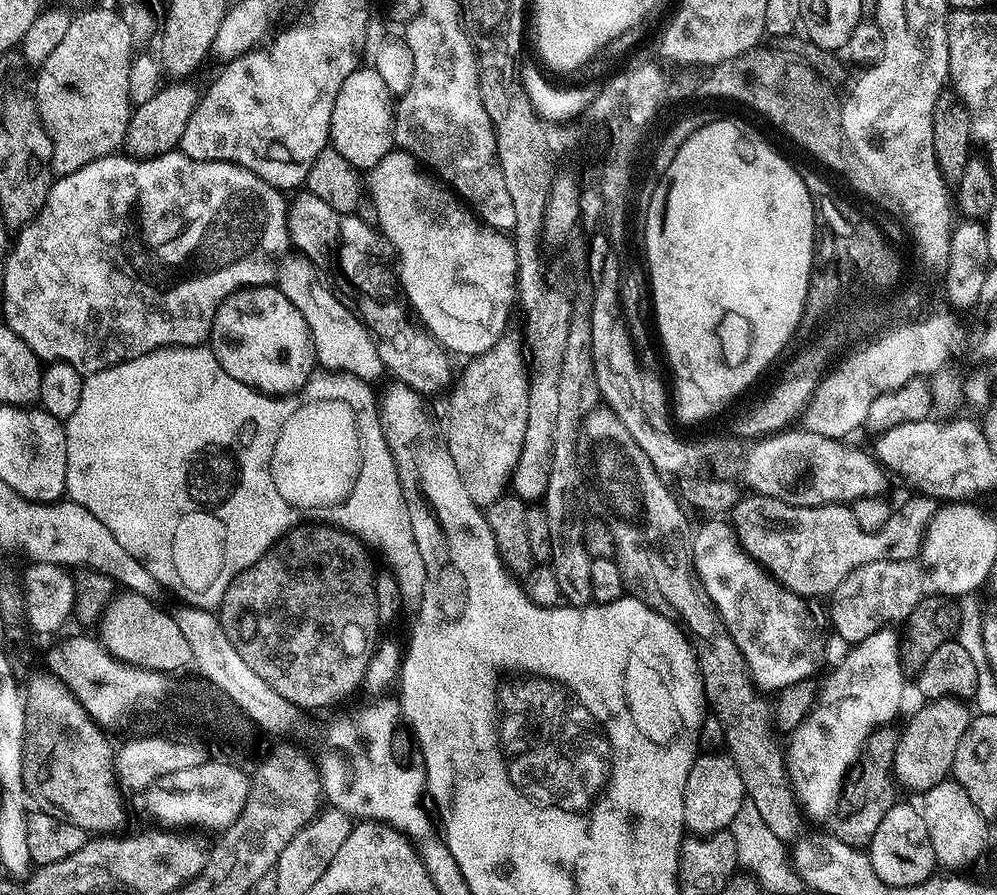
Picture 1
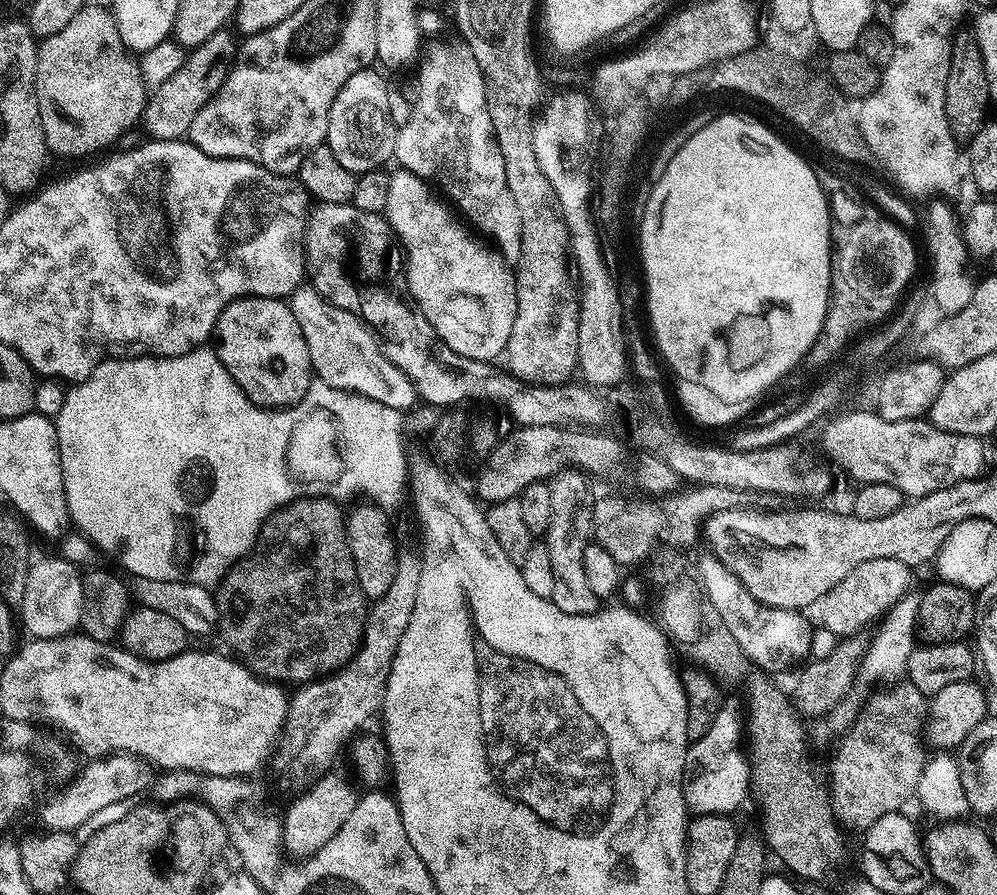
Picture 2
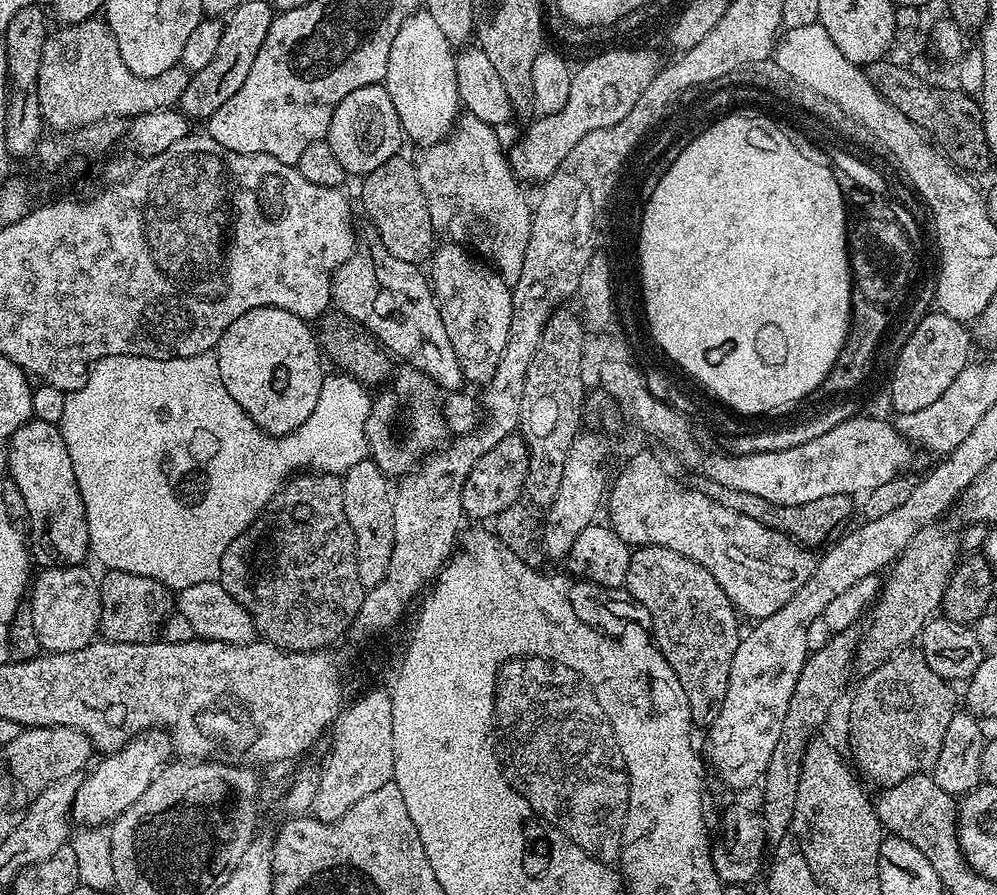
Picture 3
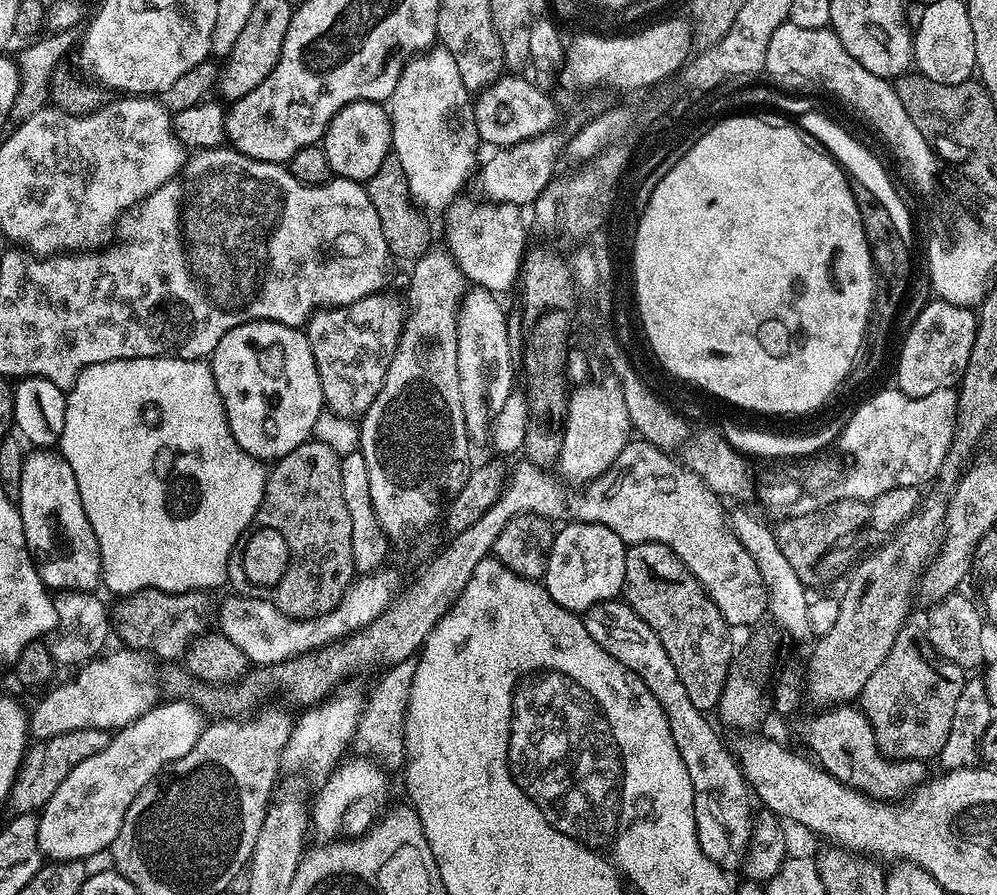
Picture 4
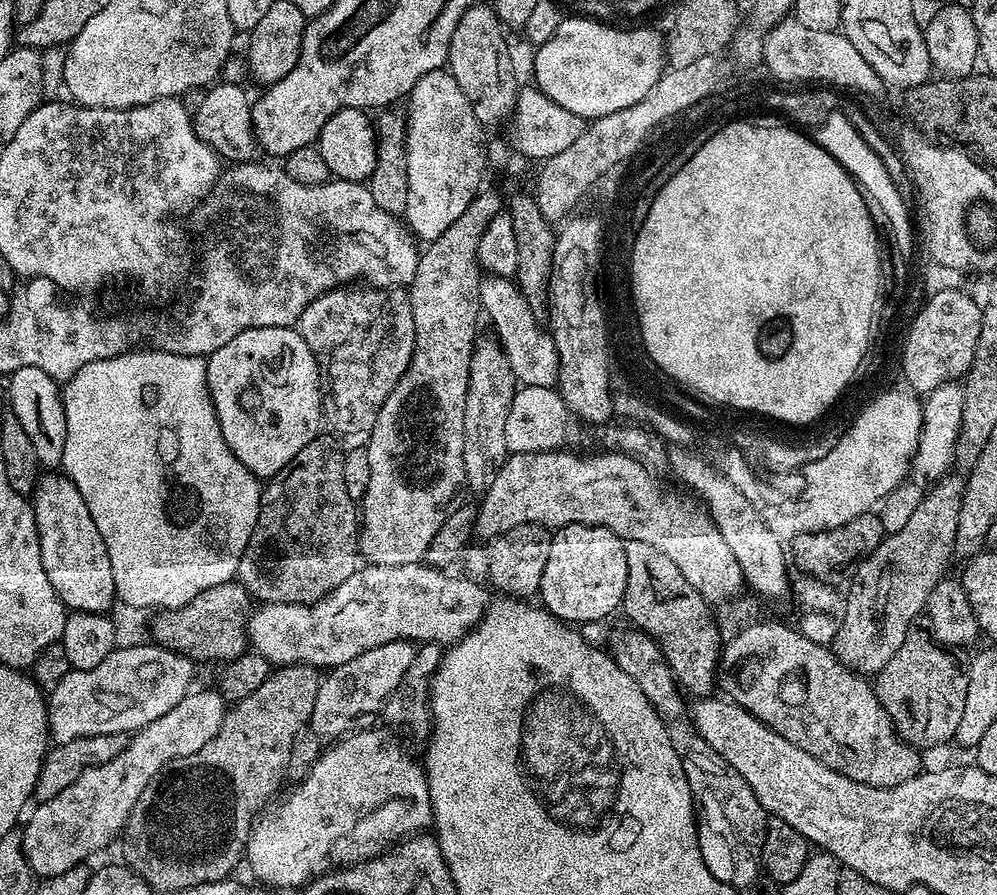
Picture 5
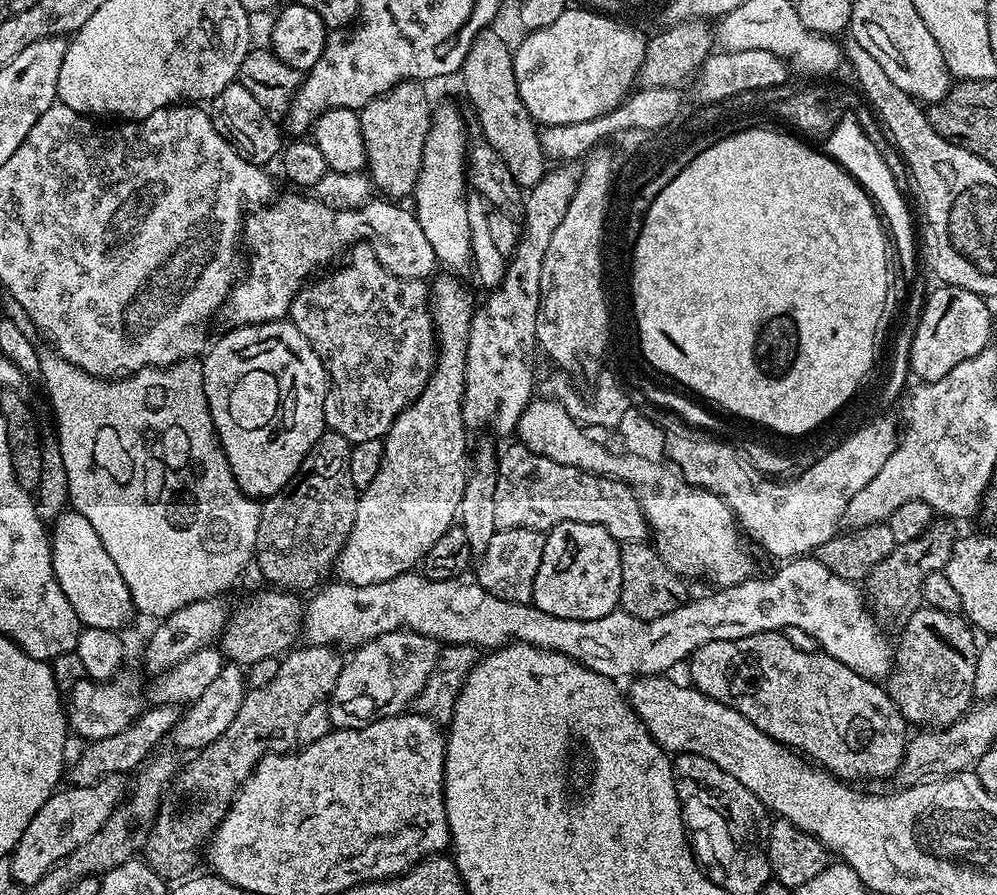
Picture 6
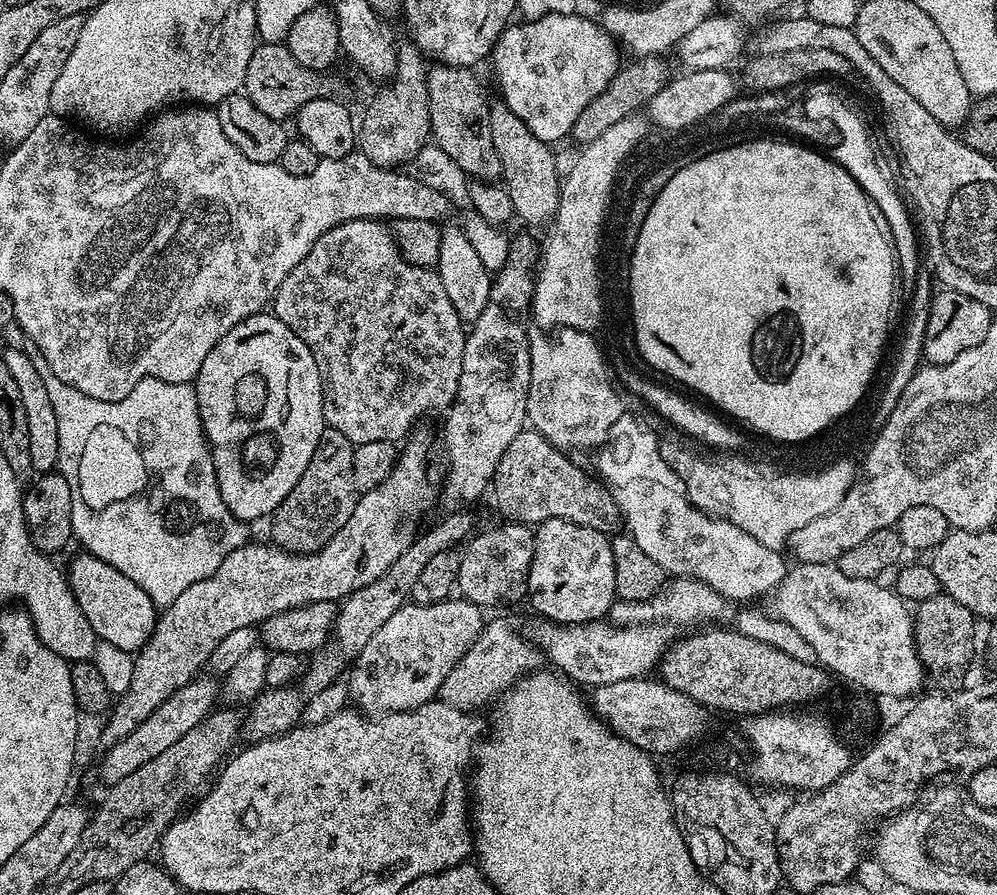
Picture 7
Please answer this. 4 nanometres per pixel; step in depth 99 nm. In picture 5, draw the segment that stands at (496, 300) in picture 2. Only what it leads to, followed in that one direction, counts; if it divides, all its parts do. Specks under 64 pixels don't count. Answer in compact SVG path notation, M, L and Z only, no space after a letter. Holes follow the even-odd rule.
M495 343L492 344L485 348L476 346L472 349L468 366L466 414L462 418L464 479L467 487L472 487L477 494L488 491L510 455L506 446L506 416L510 411L512 396L518 389L517 380L512 376L503 349Z

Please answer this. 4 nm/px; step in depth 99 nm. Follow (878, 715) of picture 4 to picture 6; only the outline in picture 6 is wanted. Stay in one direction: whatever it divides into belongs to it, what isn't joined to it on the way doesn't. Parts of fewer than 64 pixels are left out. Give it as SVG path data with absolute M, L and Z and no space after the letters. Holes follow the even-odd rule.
M927 606L917 607L915 610L909 612L906 619L903 621L903 624L904 629L900 632L900 645L897 643L894 648L894 663L892 670L886 677L888 696L892 701L894 701L894 703L896 703L897 710L900 711L901 716L904 717L905 721L907 721L909 725L920 724L916 726L923 726L928 730L947 729L949 724L953 724L953 722L958 718L964 716L964 713L967 712L969 708L973 707L974 704L972 692L974 690L974 672L978 644L977 641L972 641L973 629L970 627L967 619L965 619L963 615L943 612L937 608L930 608Z

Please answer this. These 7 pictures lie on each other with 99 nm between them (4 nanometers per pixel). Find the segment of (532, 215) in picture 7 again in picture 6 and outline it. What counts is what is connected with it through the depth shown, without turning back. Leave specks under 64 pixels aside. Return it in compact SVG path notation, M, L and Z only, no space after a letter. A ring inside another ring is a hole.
M477 35L472 49L466 54L462 77L464 92L476 111L476 120L480 123L483 143L489 144L510 166L516 183L521 189L531 190L544 176L546 155L540 145L538 125L520 97L518 82L514 74L513 49L500 36Z

